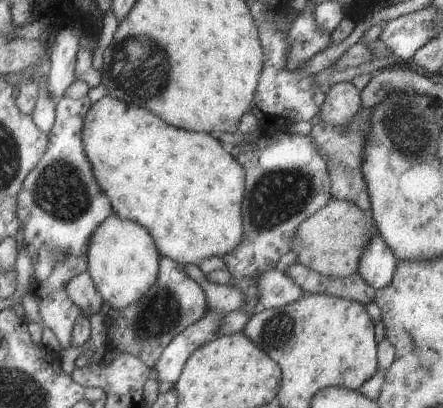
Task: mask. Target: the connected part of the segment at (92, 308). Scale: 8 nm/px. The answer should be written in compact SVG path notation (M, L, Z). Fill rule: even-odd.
M88 271L76 275L67 285L68 297L85 316L92 316L100 312L105 305L104 299L98 293L94 281Z

